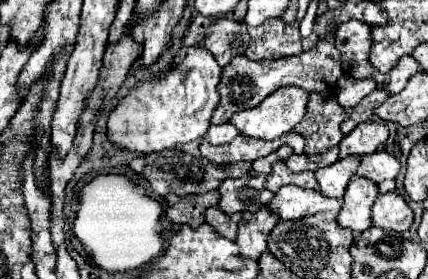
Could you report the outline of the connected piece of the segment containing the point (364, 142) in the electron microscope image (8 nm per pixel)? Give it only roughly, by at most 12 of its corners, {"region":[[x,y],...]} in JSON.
{"region":[[364,122],[340,142],[340,158],[376,152],[388,138],[382,122]]}

